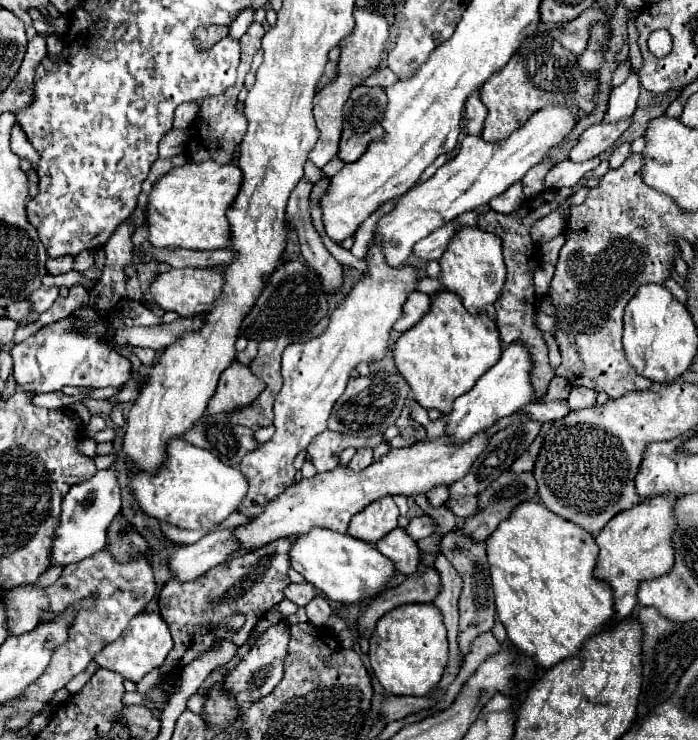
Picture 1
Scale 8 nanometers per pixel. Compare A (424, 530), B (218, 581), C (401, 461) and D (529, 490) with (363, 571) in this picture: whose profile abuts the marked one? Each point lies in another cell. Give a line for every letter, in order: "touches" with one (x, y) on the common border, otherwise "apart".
A: apart
B: touches (289, 552)
C: touches (322, 528)
D: apart

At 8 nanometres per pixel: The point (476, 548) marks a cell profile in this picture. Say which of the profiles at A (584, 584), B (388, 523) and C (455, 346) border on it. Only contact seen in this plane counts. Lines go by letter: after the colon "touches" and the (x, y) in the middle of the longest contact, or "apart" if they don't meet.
A: touches (491, 580)
B: apart
C: apart

